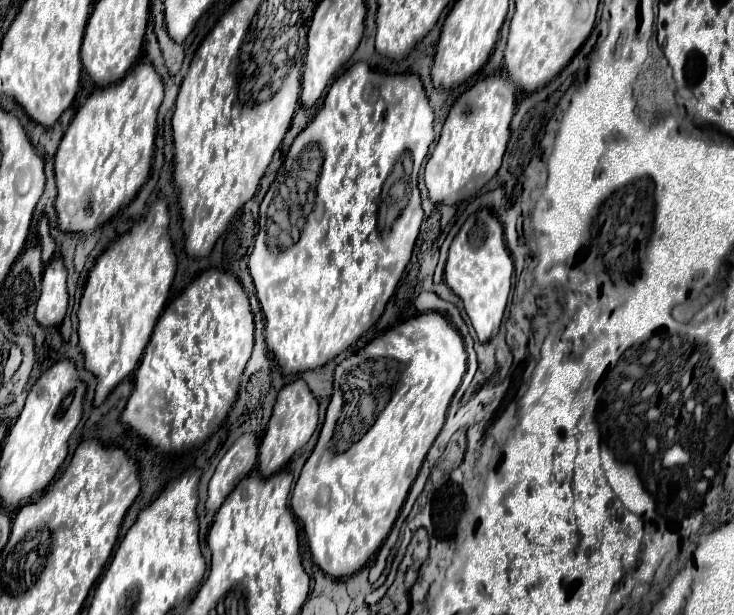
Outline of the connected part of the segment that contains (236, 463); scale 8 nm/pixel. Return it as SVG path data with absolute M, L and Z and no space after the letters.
M242 435L218 463L210 485L206 509L216 513L228 493L254 469L258 459L258 439L252 435Z

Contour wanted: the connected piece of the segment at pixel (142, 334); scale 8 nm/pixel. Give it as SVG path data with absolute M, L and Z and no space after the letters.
M156 201L146 217L132 227L130 233L122 235L114 241L96 261L88 275L88 283L78 309L78 335L80 335L80 351L84 355L84 367L96 377L96 395L94 407L102 405L110 391L126 379L140 363L140 357L150 341L152 329L166 306L170 293L170 285L176 273L176 259L172 251L172 241L168 237L168 207L164 201Z

